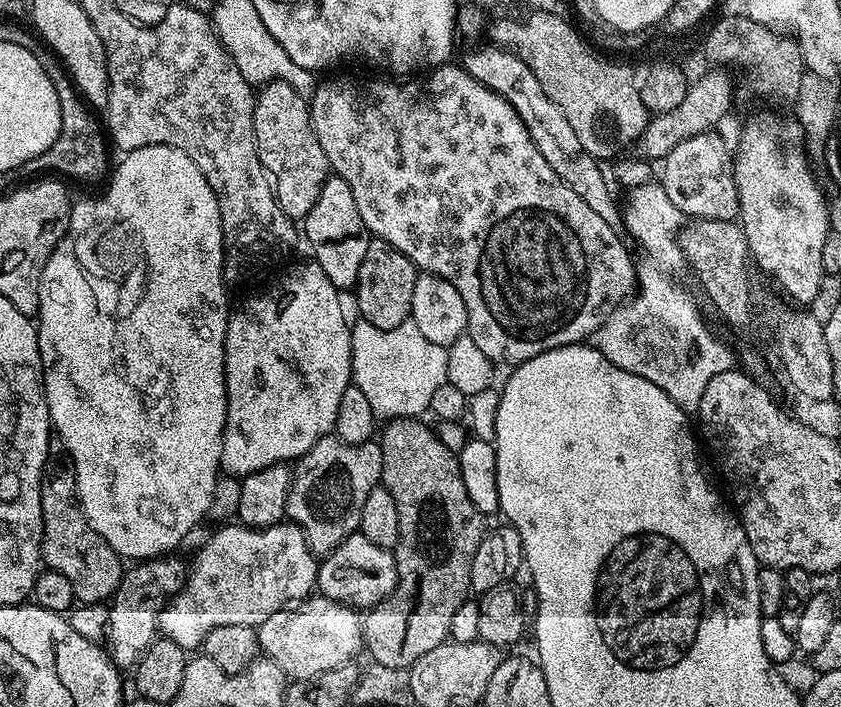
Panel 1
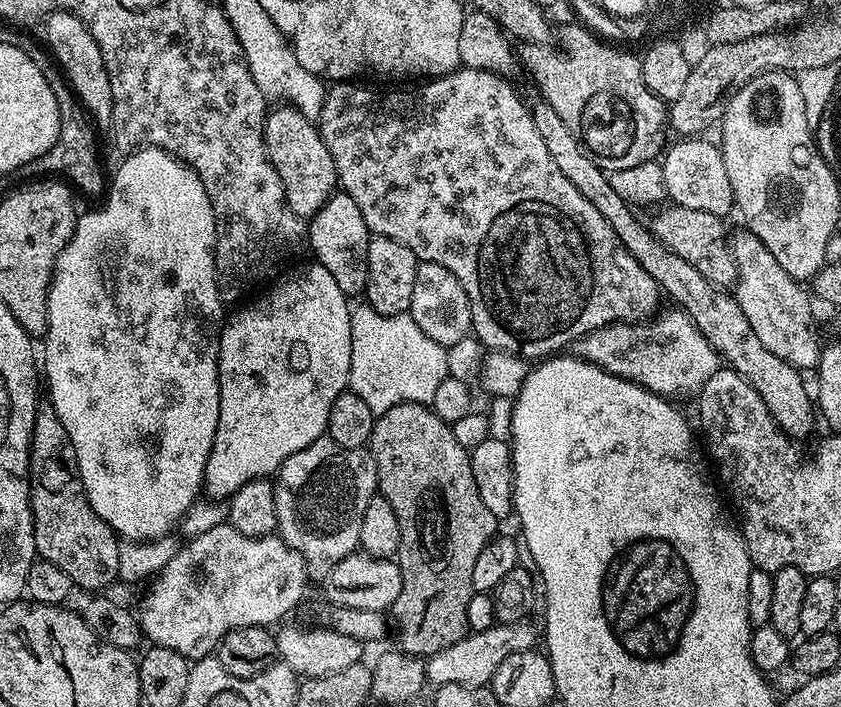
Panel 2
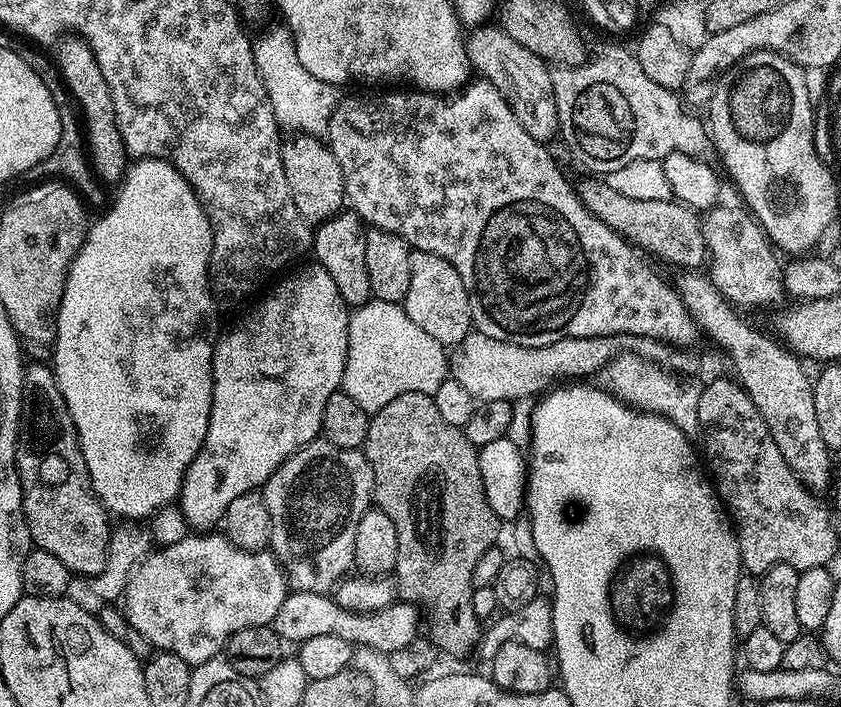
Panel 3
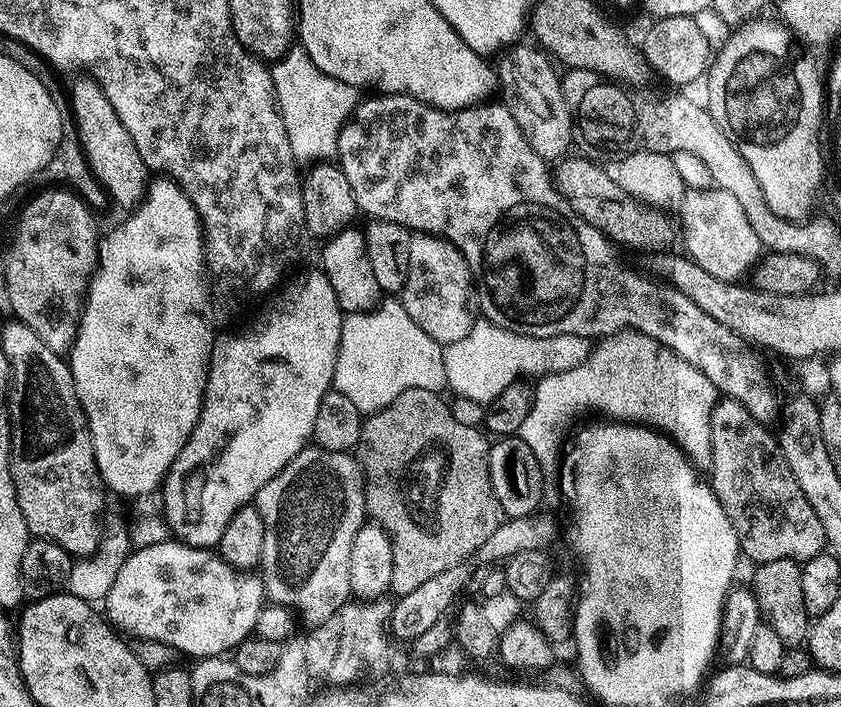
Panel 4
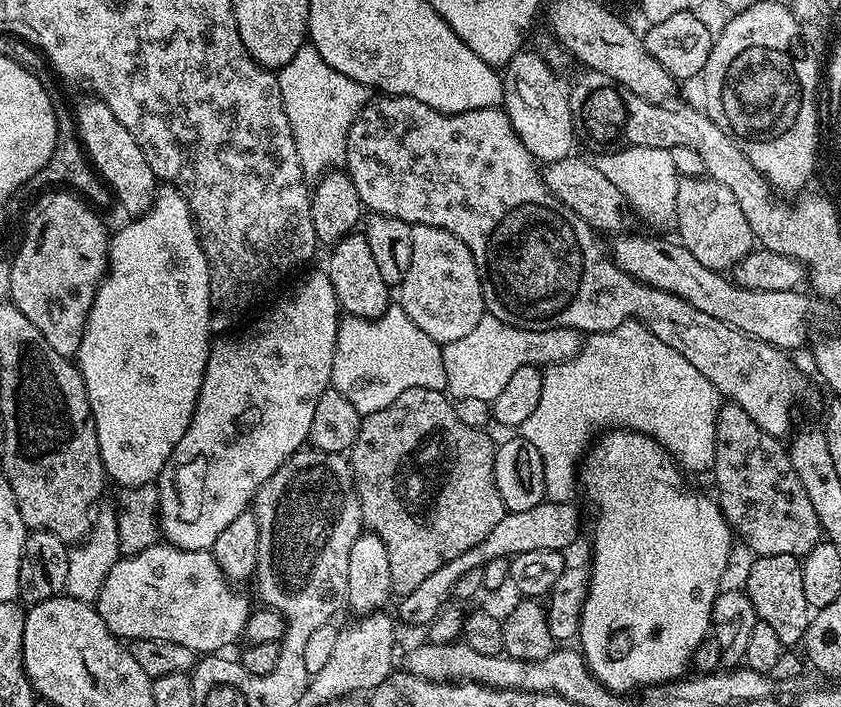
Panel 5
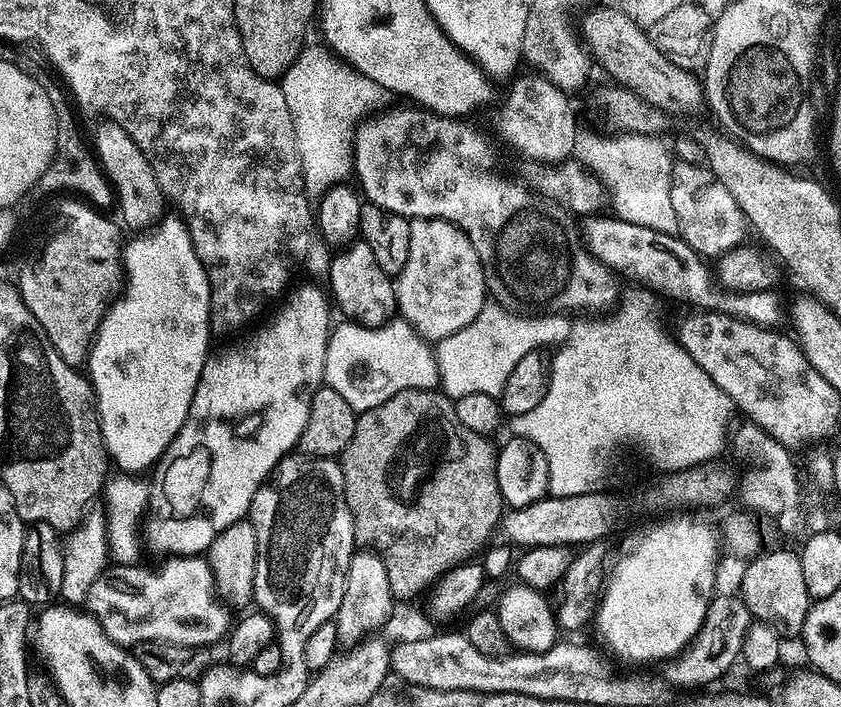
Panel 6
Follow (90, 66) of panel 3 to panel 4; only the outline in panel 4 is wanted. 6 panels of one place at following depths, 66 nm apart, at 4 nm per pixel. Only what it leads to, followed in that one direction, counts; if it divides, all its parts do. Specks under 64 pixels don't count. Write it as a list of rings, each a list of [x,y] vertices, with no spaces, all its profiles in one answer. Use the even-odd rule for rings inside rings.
[[[88,74],[80,75],[72,88],[70,84],[71,119],[80,135],[80,147],[84,149],[89,170],[115,203],[117,200],[124,210],[133,209],[143,199],[150,182],[150,170],[142,162],[134,138],[130,138],[126,126],[122,126],[122,118],[114,114],[114,106],[110,106],[110,98],[106,98],[100,83]]]

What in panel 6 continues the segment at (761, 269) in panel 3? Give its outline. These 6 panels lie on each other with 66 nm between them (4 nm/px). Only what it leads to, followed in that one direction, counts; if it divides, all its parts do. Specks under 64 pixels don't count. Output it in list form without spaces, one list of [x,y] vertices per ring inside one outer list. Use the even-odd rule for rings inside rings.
[[[681,159],[673,163],[670,203],[674,205],[674,214],[678,214],[680,239],[686,241],[699,256],[719,258],[745,243],[746,221],[743,210],[738,202],[734,202],[730,190],[726,190],[711,168],[704,164],[691,164]]]

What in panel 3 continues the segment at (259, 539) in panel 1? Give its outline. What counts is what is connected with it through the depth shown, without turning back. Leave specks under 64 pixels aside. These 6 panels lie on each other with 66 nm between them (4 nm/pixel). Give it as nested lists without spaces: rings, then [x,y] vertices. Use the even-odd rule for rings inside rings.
[[[189,534],[177,544],[153,551],[136,565],[122,597],[122,611],[130,626],[138,630],[153,649],[172,652],[191,666],[217,659],[228,639],[238,630],[271,625],[278,606],[282,606],[290,591],[288,577],[271,551],[247,552],[234,547],[227,535],[212,535],[216,534]]]

